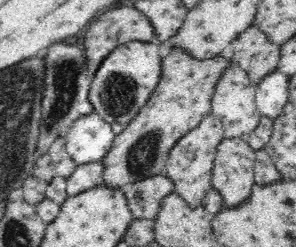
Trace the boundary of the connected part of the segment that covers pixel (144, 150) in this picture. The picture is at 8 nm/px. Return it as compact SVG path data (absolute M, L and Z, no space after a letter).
M174 47L162 62L161 78L148 102L129 122L128 126L118 129L112 148L102 158L104 174L102 185L124 187L154 175L164 173L172 146L196 128L202 118L211 114L211 100L220 77L234 62L224 56L197 60L188 51Z

